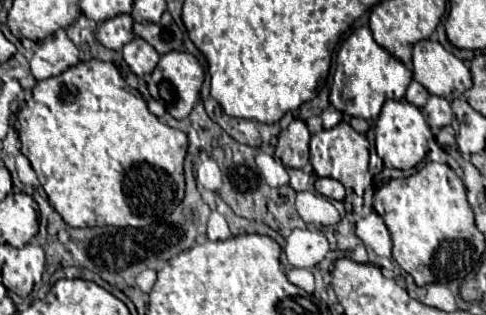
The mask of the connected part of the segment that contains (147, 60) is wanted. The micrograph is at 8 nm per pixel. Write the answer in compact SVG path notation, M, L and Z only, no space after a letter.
M135 37L131 43L123 47L123 59L127 61L129 69L143 77L147 73L153 73L153 69L159 63L159 53L141 37Z

